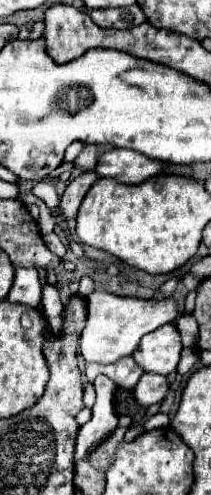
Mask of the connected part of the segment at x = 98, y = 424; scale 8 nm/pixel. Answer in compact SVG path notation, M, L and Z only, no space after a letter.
M98 375L94 379L94 387L96 403L92 407L92 419L78 431L76 459L82 459L86 451L94 451L94 447L98 447L98 443L118 427L118 415L114 413L116 385L106 375Z

